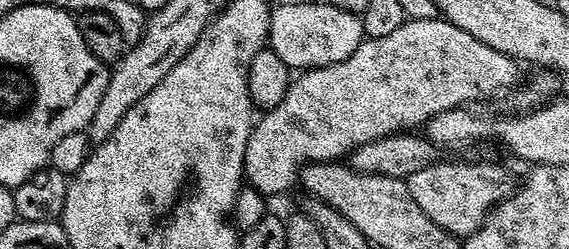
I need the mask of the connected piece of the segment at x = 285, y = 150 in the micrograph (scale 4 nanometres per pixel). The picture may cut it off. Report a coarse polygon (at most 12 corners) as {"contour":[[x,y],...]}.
{"contour":[[440,16],[298,73],[254,121],[244,181],[424,127],[518,85]]}

